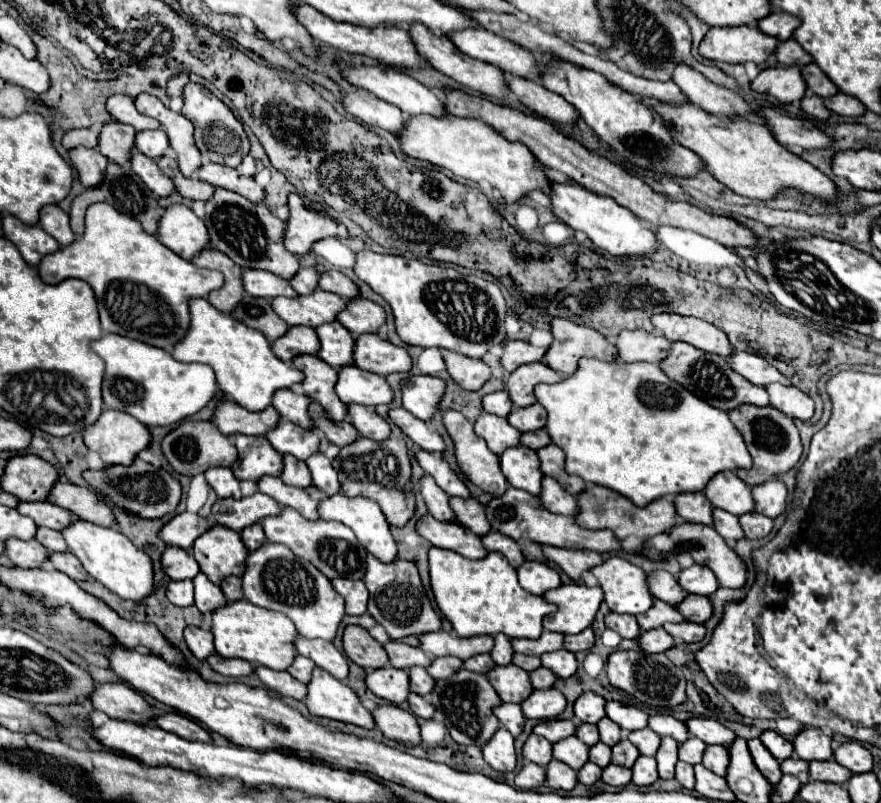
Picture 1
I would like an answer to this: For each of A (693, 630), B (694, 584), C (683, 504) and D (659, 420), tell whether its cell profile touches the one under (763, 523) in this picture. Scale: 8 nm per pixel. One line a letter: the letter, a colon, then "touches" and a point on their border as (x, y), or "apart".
A: apart
B: apart
C: apart
D: apart

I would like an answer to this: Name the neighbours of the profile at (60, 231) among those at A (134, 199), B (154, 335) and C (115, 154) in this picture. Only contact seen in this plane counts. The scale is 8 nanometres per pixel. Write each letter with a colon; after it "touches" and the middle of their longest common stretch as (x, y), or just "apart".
A: touches (70, 225)
B: touches (69, 244)
C: apart

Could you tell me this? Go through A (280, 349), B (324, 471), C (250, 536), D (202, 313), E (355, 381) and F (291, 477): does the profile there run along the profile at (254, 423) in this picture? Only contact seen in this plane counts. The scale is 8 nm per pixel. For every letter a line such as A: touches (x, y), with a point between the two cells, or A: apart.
A: apart
B: apart
C: apart
D: touches (247, 408)
E: apart
F: apart

